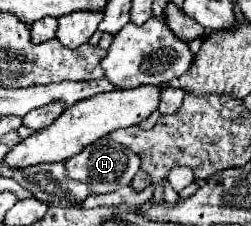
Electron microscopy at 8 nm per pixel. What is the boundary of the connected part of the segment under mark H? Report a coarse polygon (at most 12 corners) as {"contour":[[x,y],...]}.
{"contour":[[100,138],[64,162],[92,194],[130,184],[140,158]]}

